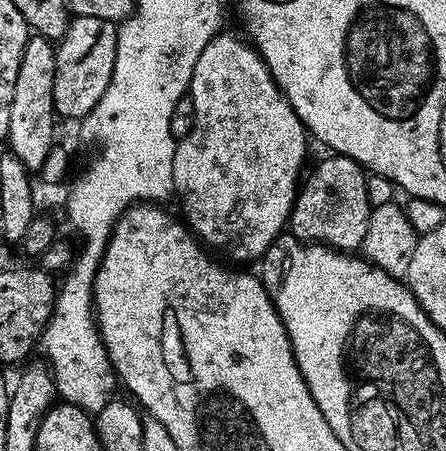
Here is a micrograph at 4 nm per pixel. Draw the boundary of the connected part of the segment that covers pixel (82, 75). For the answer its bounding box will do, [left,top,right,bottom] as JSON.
[53,18,116,121]

